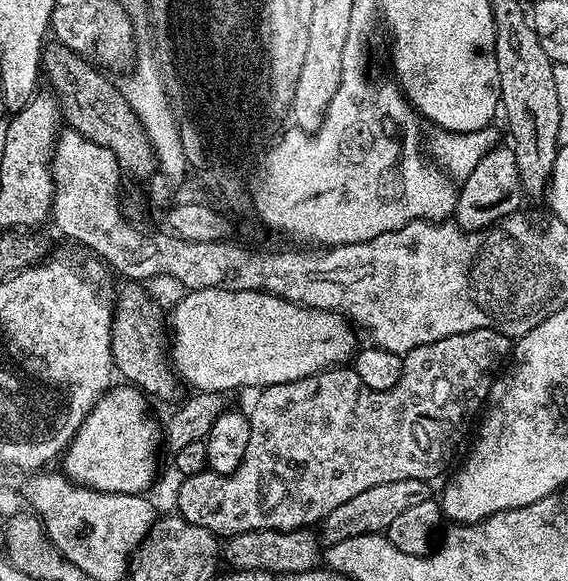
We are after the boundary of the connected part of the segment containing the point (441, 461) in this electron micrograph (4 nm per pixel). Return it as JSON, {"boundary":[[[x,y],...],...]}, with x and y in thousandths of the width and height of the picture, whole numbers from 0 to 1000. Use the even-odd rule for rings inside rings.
{"boundary":[[[847,566],[845,570],[824,570],[810,577],[789,577],[789,583],[768,583],[768,590],[754,590],[732,597],[711,609],[708,618],[708,644],[704,659],[683,673],[655,673],[655,666],[641,666],[634,659],[634,645],[627,645],[621,632],[583,632],[567,637],[565,642],[551,642],[548,649],[521,652],[491,663],[470,663],[452,678],[447,690],[447,706],[438,706],[440,740],[437,742],[437,771],[430,776],[430,790],[423,804],[415,804],[412,814],[389,816],[359,812],[352,818],[319,823],[320,836],[313,842],[312,888],[320,890],[331,900],[345,900],[366,914],[373,914],[386,926],[414,924],[430,914],[458,914],[460,910],[537,910],[558,905],[599,866],[613,866],[634,845],[648,845],[648,838],[669,838],[669,831],[697,831],[697,824],[739,824],[762,830],[785,807],[799,771],[806,766],[806,750],[813,737],[827,725],[835,709],[847,706],[856,695],[856,683],[870,664],[873,644],[886,633],[887,623],[900,613],[901,587],[880,570],[871,566]]]}

